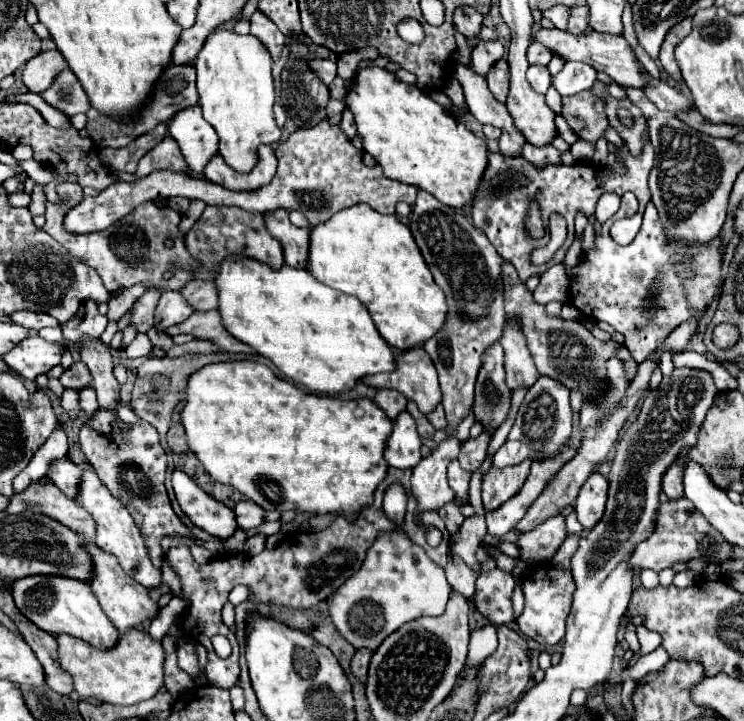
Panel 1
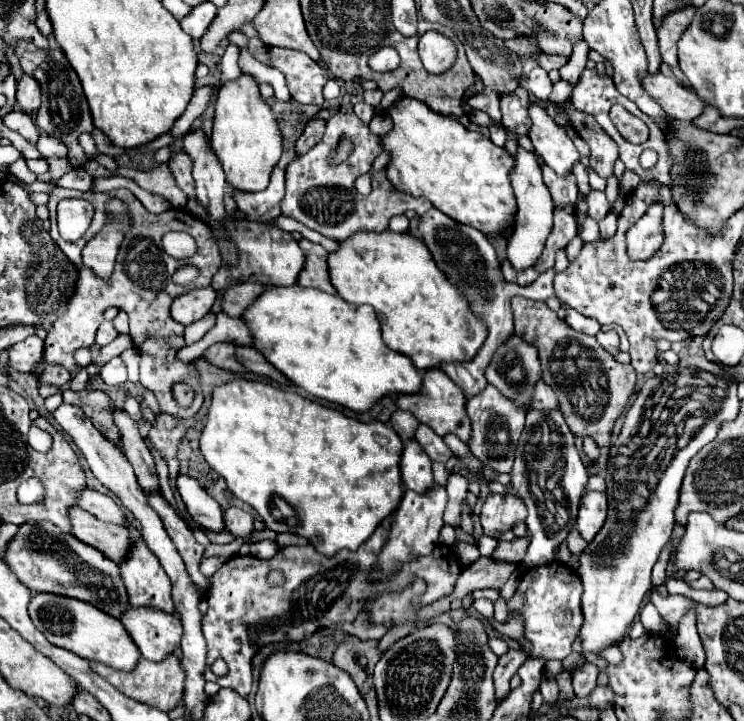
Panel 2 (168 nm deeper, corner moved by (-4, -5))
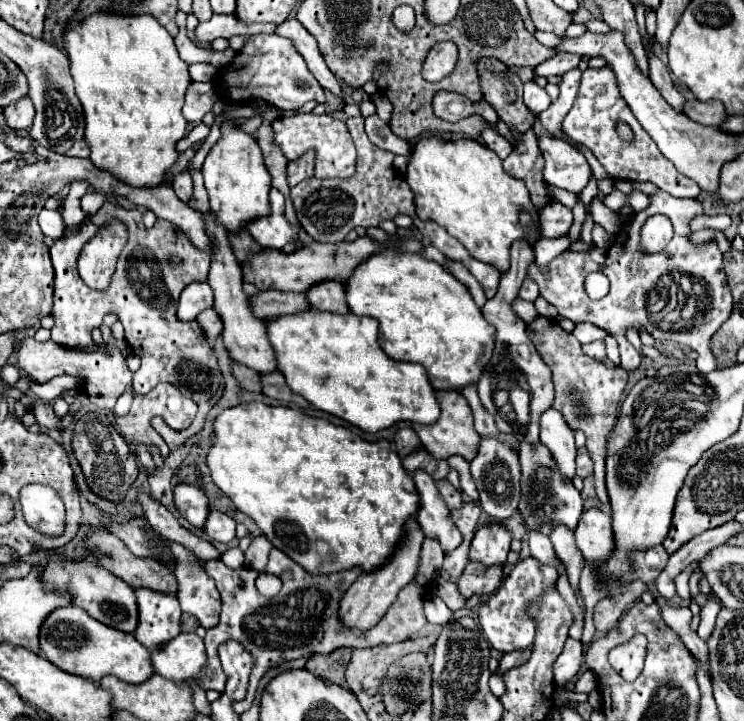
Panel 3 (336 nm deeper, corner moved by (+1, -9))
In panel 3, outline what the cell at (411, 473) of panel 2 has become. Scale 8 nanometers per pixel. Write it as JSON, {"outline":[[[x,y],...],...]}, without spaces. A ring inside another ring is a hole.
{"outline":[[[417,469],[413,473],[413,481],[419,493],[419,511],[417,511],[417,521],[427,537],[437,537],[441,541],[441,547],[445,553],[457,549],[463,543],[463,537],[459,529],[455,527],[451,519],[451,511],[447,509],[445,501],[441,501],[441,495],[437,493],[435,481],[423,471]]]}

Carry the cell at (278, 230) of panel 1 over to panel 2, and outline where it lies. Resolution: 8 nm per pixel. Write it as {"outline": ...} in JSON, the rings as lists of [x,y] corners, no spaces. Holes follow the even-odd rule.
{"outline":[[[300,240],[298,244],[306,253],[306,265],[298,277],[298,285],[316,287],[316,289],[322,289],[324,293],[336,295],[336,289],[330,283],[326,249],[322,249],[322,245],[316,245],[308,240]]]}

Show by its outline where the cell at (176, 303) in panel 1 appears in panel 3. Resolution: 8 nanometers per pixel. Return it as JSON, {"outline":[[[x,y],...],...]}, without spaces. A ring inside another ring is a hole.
{"outline":[[[191,283],[183,289],[179,307],[177,307],[177,319],[179,321],[193,321],[201,311],[209,309],[213,305],[213,291],[207,283]]]}

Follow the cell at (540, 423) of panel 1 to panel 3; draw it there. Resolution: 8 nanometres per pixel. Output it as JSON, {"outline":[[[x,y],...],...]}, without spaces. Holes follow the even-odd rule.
{"outline":[[[541,441],[537,445],[521,443],[519,463],[521,463],[521,501],[517,511],[523,517],[525,525],[543,535],[551,535],[551,531],[559,523],[563,523],[569,529],[575,529],[583,513],[583,499],[581,499],[581,493],[575,489],[573,481],[561,475],[557,461],[553,461],[553,455],[549,453],[549,449],[545,449]]]}

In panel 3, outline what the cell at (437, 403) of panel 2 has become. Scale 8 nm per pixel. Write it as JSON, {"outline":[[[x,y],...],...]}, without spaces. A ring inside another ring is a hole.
{"outline":[[[435,391],[435,397],[441,407],[439,419],[431,425],[411,425],[421,439],[421,445],[437,459],[439,457],[447,459],[449,455],[461,455],[467,461],[471,461],[477,455],[479,435],[473,427],[473,415],[471,415],[471,407],[469,407],[467,399],[459,391]]]}

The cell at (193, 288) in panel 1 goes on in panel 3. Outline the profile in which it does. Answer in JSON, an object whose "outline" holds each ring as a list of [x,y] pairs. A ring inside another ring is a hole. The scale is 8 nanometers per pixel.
{"outline":[[[259,291],[249,297],[249,307],[259,319],[275,315],[293,315],[309,309],[305,293],[281,293],[281,291]]]}

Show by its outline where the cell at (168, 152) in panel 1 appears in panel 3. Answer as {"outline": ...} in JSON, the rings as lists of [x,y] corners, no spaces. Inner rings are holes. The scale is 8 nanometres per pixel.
{"outline":[[[179,171],[175,173],[175,179],[173,179],[173,189],[177,193],[177,197],[181,201],[189,201],[193,197],[193,181],[191,181],[191,175],[187,171]]]}

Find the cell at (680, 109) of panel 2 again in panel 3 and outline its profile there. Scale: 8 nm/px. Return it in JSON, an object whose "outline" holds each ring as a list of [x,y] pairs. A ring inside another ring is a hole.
{"outline":[[[687,99],[685,105],[683,105],[683,113],[701,123],[701,125],[713,125],[713,127],[719,127],[721,121],[727,117],[725,113],[725,107],[721,105],[721,101],[699,101],[699,99]]]}

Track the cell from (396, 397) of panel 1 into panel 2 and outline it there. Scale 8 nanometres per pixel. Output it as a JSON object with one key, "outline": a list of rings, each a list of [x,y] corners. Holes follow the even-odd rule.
{"outline":[[[396,411],[396,413],[392,415],[390,423],[392,423],[394,431],[400,435],[402,441],[412,439],[414,433],[416,433],[416,429],[418,429],[418,421],[416,421],[416,417],[414,417],[412,413],[406,413],[406,411]]]}

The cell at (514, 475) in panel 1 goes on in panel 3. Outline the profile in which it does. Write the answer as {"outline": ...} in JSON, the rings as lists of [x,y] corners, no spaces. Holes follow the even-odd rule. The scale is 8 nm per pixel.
{"outline":[[[483,523],[477,527],[471,541],[471,561],[481,561],[485,565],[503,565],[509,553],[511,531],[503,523]]]}

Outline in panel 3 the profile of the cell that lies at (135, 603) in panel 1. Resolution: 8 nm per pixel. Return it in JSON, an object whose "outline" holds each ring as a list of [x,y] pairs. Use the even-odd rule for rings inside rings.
{"outline":[[[179,633],[175,639],[149,653],[155,673],[173,681],[195,679],[205,663],[203,639],[195,633]]]}

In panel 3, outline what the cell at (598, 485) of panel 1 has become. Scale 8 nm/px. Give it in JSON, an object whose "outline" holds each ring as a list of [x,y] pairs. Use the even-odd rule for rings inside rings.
{"outline":[[[597,507],[585,509],[575,529],[575,541],[587,561],[597,563],[607,557],[609,549],[613,549],[611,515]]]}

